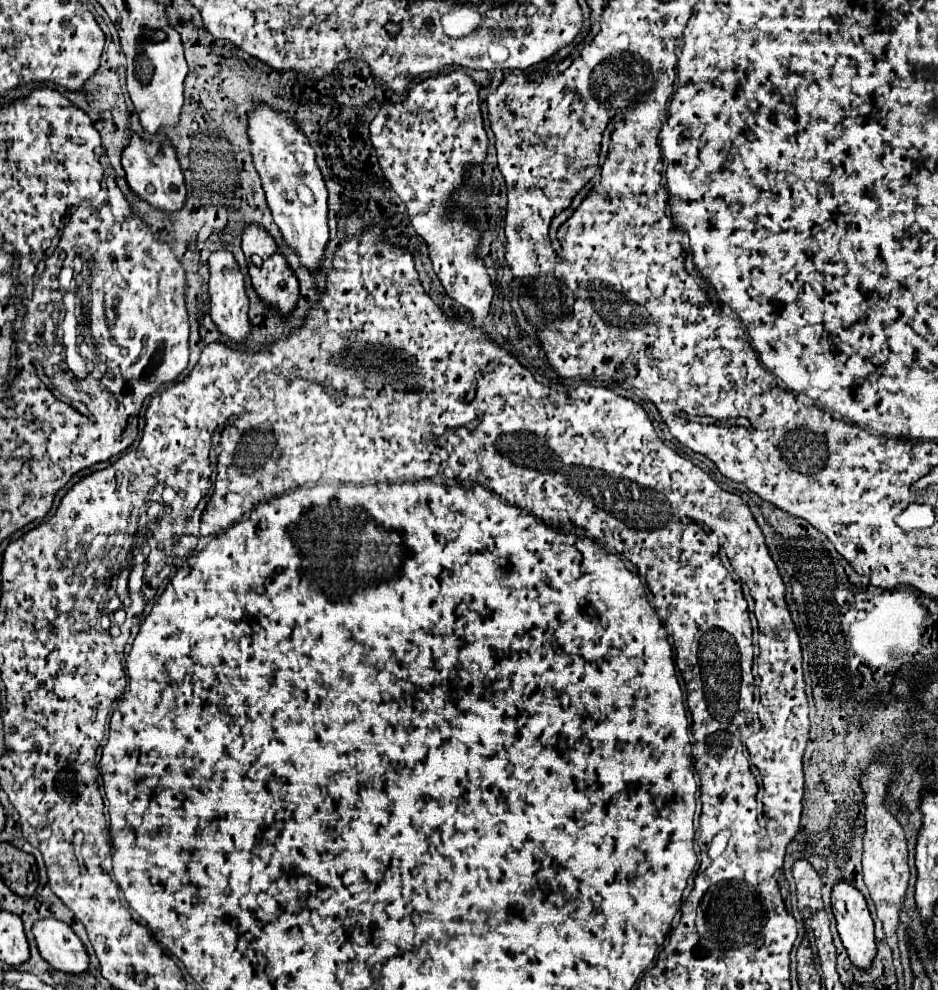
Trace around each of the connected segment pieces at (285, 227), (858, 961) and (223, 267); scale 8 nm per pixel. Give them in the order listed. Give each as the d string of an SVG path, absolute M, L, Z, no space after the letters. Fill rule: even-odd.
M258 106L250 114L248 136L252 140L254 166L262 178L274 222L280 228L288 248L296 252L300 264L308 268L312 276L316 276L320 272L320 264L324 262L330 232L326 208L328 192L316 166L314 150L308 138L294 126L294 122L286 114L278 114L268 106Z
M840 882L832 892L832 912L838 922L838 934L852 964L868 972L876 958L874 922L866 908L864 896L850 884Z
M216 250L210 256L210 280L208 280L208 292L210 292L210 316L220 330L220 334L228 336L234 342L242 342L250 338L252 324L248 320L248 296L244 290L244 276L240 274L238 262L228 250Z

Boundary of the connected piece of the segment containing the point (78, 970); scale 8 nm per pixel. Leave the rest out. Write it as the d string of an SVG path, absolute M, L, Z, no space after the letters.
M48 918L40 920L32 928L42 958L60 972L82 974L90 966L88 952L82 940L70 930L68 924Z

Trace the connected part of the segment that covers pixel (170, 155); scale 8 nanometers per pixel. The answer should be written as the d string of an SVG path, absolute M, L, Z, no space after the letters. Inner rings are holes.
M138 136L130 140L126 150L122 152L122 166L126 170L126 182L130 190L150 204L156 210L162 212L178 212L186 204L186 186L184 186L184 174L180 170L180 164L176 160L172 144L156 144L156 142L144 142Z

